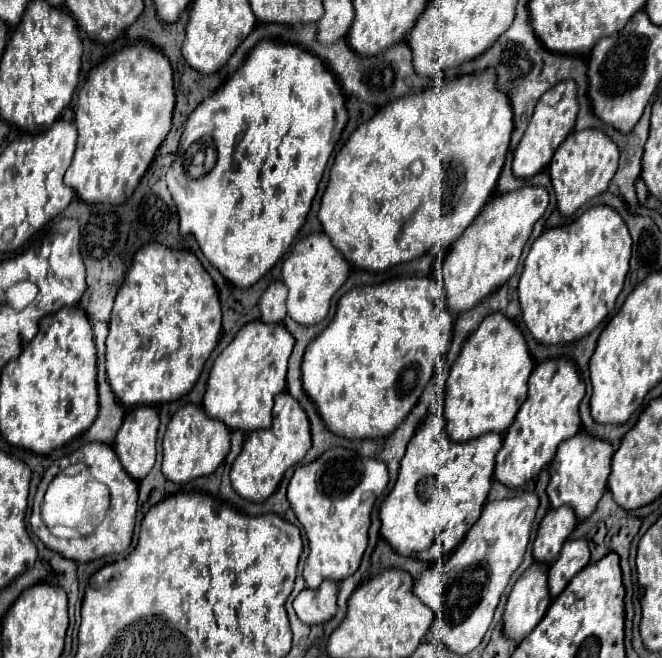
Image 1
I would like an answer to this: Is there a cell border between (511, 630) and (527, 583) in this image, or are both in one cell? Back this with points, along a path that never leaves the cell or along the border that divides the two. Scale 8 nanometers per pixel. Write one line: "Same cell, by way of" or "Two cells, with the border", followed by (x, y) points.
Same cell, by way of (521, 607)

